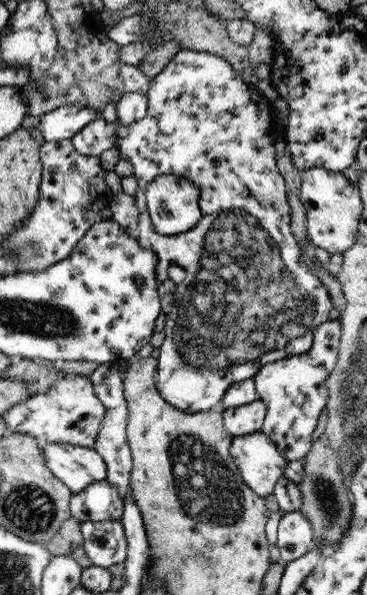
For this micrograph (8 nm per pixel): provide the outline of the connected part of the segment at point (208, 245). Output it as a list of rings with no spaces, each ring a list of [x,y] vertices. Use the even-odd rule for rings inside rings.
[[[178,51],[168,65],[155,77],[151,79],[150,87],[148,87],[148,111],[142,119],[134,121],[132,125],[120,125],[118,121],[112,123],[106,122],[104,118],[98,117],[94,121],[90,121],[82,131],[79,131],[71,138],[72,146],[80,155],[95,155],[98,157],[104,153],[106,149],[114,147],[118,143],[119,156],[128,159],[133,165],[133,176],[137,179],[139,189],[135,194],[136,207],[140,215],[138,216],[137,239],[138,245],[141,248],[150,249],[156,255],[156,283],[158,283],[158,298],[161,304],[161,311],[166,316],[166,326],[164,327],[164,343],[160,347],[160,355],[157,358],[157,373],[156,387],[162,398],[170,405],[182,410],[183,412],[196,413],[205,412],[210,409],[220,407],[222,397],[226,390],[234,383],[250,380],[263,366],[267,364],[287,359],[293,355],[306,353],[313,345],[314,331],[329,321],[328,316],[330,311],[335,308],[331,299],[328,288],[318,279],[318,275],[314,275],[314,271],[308,267],[307,263],[301,257],[302,251],[298,247],[298,239],[296,239],[291,230],[291,207],[289,204],[288,185],[284,181],[278,165],[276,165],[274,142],[276,135],[276,121],[273,116],[273,107],[270,101],[260,101],[257,97],[255,87],[246,83],[241,73],[236,71],[225,59],[214,54],[206,52],[188,52]],[[162,174],[176,174],[188,178],[190,182],[194,182],[198,186],[200,194],[200,211],[201,218],[194,228],[180,233],[178,235],[160,235],[154,231],[154,223],[149,217],[147,209],[147,200],[145,199],[146,188],[150,182],[154,181],[156,176]],[[170,267],[180,267],[184,269],[186,276],[181,283],[175,283],[168,276]]]

